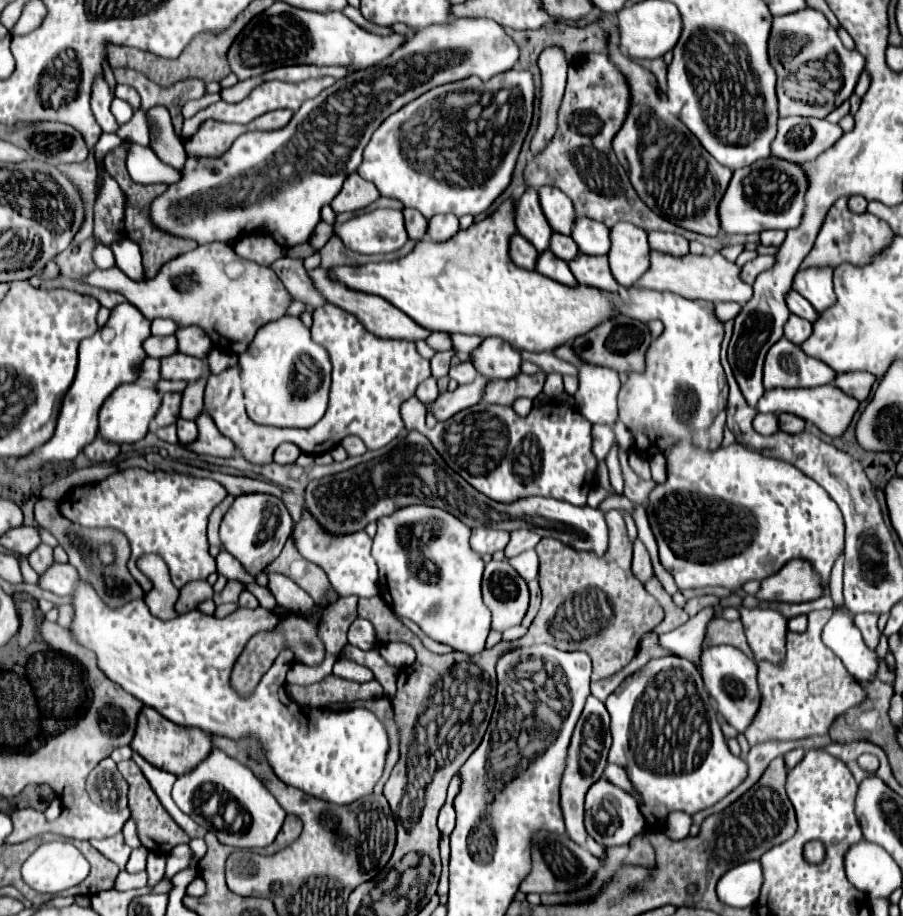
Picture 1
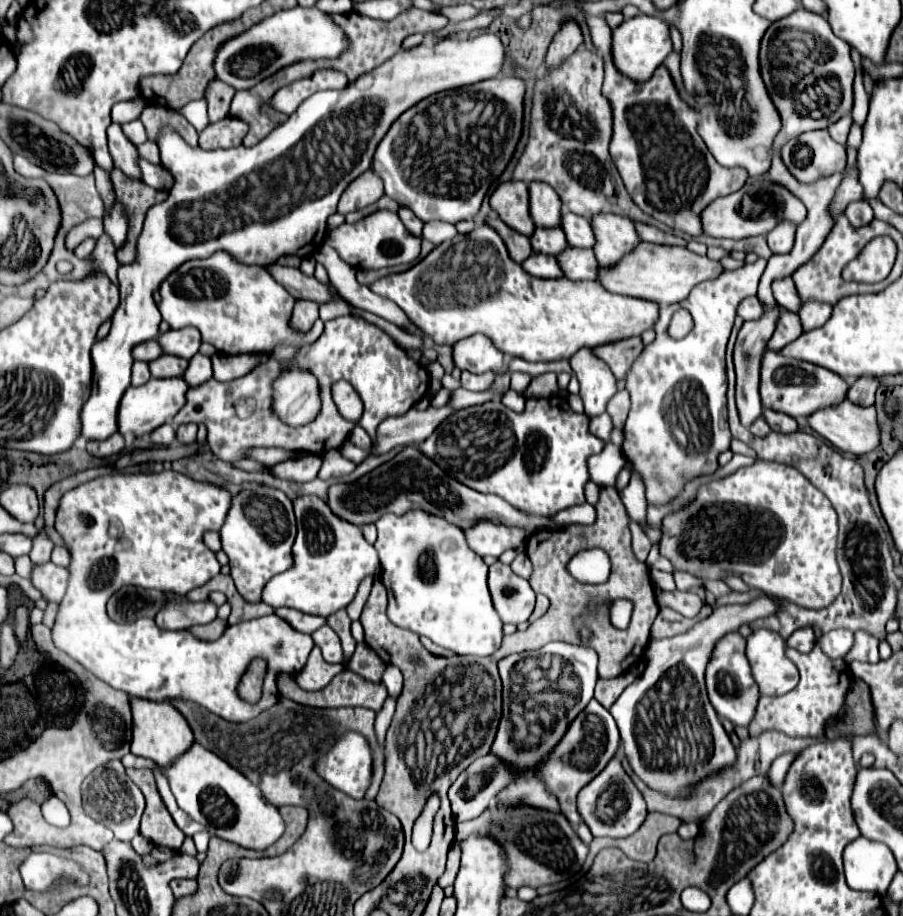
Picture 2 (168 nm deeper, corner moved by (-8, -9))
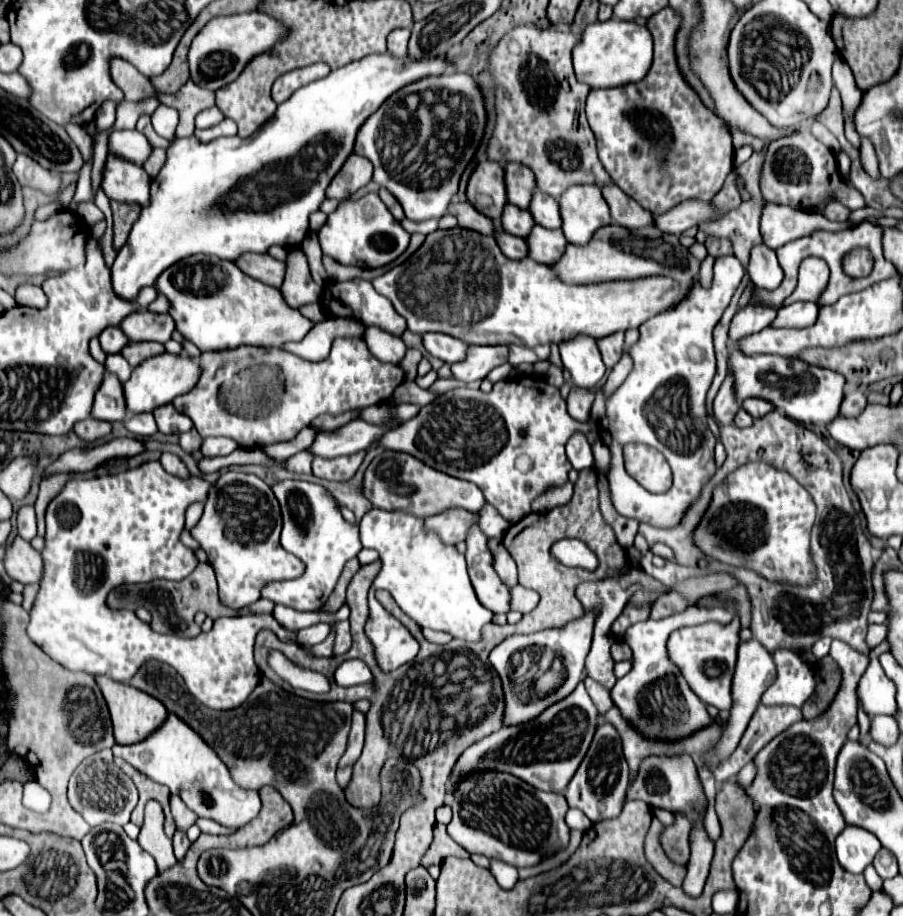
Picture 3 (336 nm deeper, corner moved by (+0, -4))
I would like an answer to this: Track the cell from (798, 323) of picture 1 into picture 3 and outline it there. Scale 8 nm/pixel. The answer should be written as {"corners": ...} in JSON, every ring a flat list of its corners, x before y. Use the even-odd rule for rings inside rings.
{"corners":[[744,306,734,314,728,328,728,338,736,342,748,334,760,332,762,328,770,326,774,318,776,318,776,310,762,308,762,306]]}

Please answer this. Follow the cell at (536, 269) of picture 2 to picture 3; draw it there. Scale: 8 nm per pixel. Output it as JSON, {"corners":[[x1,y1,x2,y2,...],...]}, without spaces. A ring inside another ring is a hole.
{"corners":[[498,228,498,230,496,230,494,238,496,238,496,242,498,242,500,250,502,250,508,258,512,258,512,260,520,260,520,258,528,256,528,248,526,248,524,238,518,238,518,236,506,234,502,228]]}

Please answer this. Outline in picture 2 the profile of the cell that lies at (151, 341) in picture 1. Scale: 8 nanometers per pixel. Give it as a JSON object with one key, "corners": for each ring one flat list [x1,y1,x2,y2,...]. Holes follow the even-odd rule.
{"corners":[[156,339,134,347,132,353,134,353,134,359,140,359,140,361,154,361,160,355,164,355,164,351,162,351,162,347,160,347,160,343]]}

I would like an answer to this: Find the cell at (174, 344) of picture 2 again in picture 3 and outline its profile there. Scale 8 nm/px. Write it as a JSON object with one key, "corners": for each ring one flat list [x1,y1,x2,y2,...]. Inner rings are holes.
{"corners":[[136,310,128,314,120,322,120,330,132,340,132,342,142,342,142,340,154,340,154,342,166,342,172,338,174,330,174,320,170,314,154,314,150,310]]}

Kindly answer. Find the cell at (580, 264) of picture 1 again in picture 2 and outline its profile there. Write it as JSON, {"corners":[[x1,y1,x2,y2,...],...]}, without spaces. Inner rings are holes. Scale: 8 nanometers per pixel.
{"corners":[[568,247,558,255,558,263,570,281,598,281,600,265,594,259,594,251]]}

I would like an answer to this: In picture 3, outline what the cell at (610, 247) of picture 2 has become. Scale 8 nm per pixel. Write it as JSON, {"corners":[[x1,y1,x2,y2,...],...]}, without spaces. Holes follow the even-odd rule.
{"corners":[[570,186,558,198,562,214,562,232,572,244,586,244,594,230,610,224,610,212,600,188]]}

